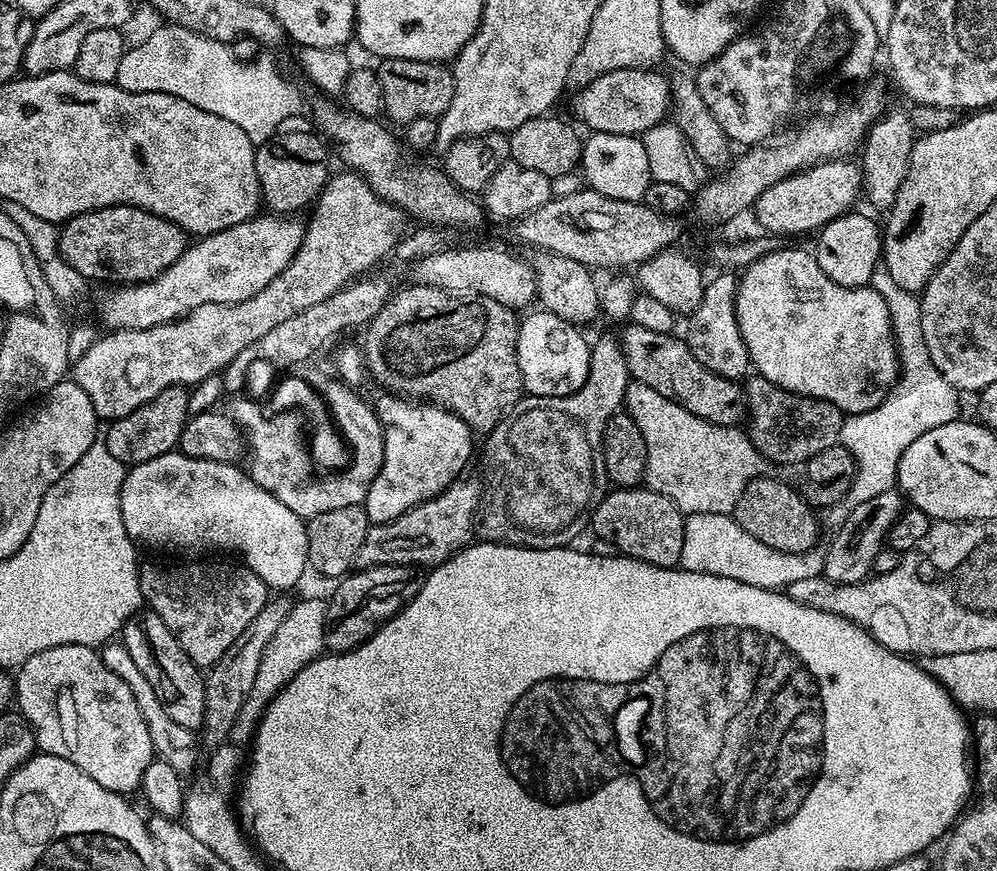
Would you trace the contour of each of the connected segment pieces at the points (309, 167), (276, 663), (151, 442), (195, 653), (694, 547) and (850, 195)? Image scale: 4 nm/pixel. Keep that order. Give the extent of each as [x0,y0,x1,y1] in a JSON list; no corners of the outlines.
[[256,132,330,214],[242,598,325,717],[102,387,190,464],[140,564,270,670],[679,513,824,590],[754,159,862,238]]

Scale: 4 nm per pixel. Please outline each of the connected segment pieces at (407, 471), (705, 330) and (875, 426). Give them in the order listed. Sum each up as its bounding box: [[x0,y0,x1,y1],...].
[[362,398,474,525],[686,270,750,381],[839,266,961,505]]

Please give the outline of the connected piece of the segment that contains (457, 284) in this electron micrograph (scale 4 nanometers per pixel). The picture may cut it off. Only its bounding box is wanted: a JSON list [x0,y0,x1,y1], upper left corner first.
[411,248,534,309]

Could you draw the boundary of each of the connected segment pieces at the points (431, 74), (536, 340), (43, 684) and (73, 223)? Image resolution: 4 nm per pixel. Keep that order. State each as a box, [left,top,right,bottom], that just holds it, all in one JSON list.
[[375,60,452,126],[516,310,591,398],[14,644,154,794],[59,204,190,284]]

